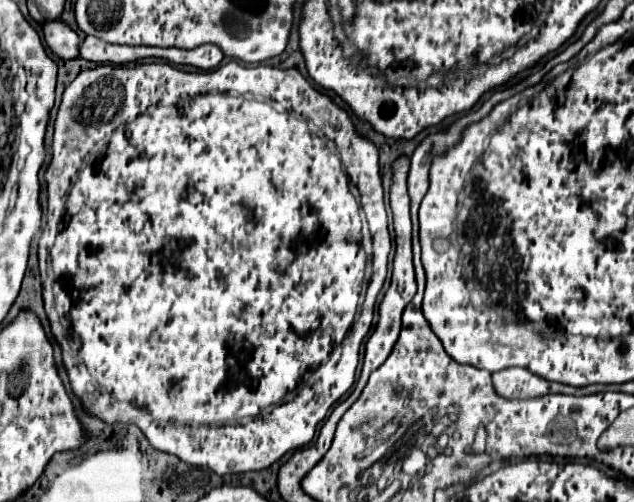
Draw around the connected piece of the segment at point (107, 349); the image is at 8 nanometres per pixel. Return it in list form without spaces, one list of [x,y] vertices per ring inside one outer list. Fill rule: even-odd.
[[[229,61],[217,67],[213,73],[183,71],[169,63],[97,65],[83,69],[63,91],[55,119],[53,157],[47,167],[45,181],[49,203],[63,203],[65,213],[57,239],[51,247],[53,283],[57,283],[53,285],[53,294],[50,286],[47,286],[48,289],[43,290],[42,295],[45,303],[54,303],[55,295],[55,311],[51,311],[49,305],[46,312],[50,322],[53,325],[61,323],[69,335],[67,343],[61,345],[65,333],[61,335],[61,331],[55,331],[57,327],[53,327],[73,395],[79,397],[87,415],[97,417],[109,425],[137,425],[153,449],[173,453],[189,465],[207,467],[219,475],[267,469],[287,451],[311,443],[317,423],[325,419],[331,405],[353,385],[361,341],[373,321],[373,307],[387,275],[387,257],[391,249],[381,187],[379,150],[371,139],[355,131],[355,125],[345,109],[341,109],[329,95],[313,89],[297,69],[277,69],[271,65],[245,67],[237,61]],[[325,139],[331,139],[337,145],[341,153],[339,159],[323,143]],[[343,169],[361,193],[361,205],[367,213],[369,231],[373,237],[373,277],[361,307],[359,293],[365,281],[367,253],[361,243],[359,203],[349,191],[349,181]]]

